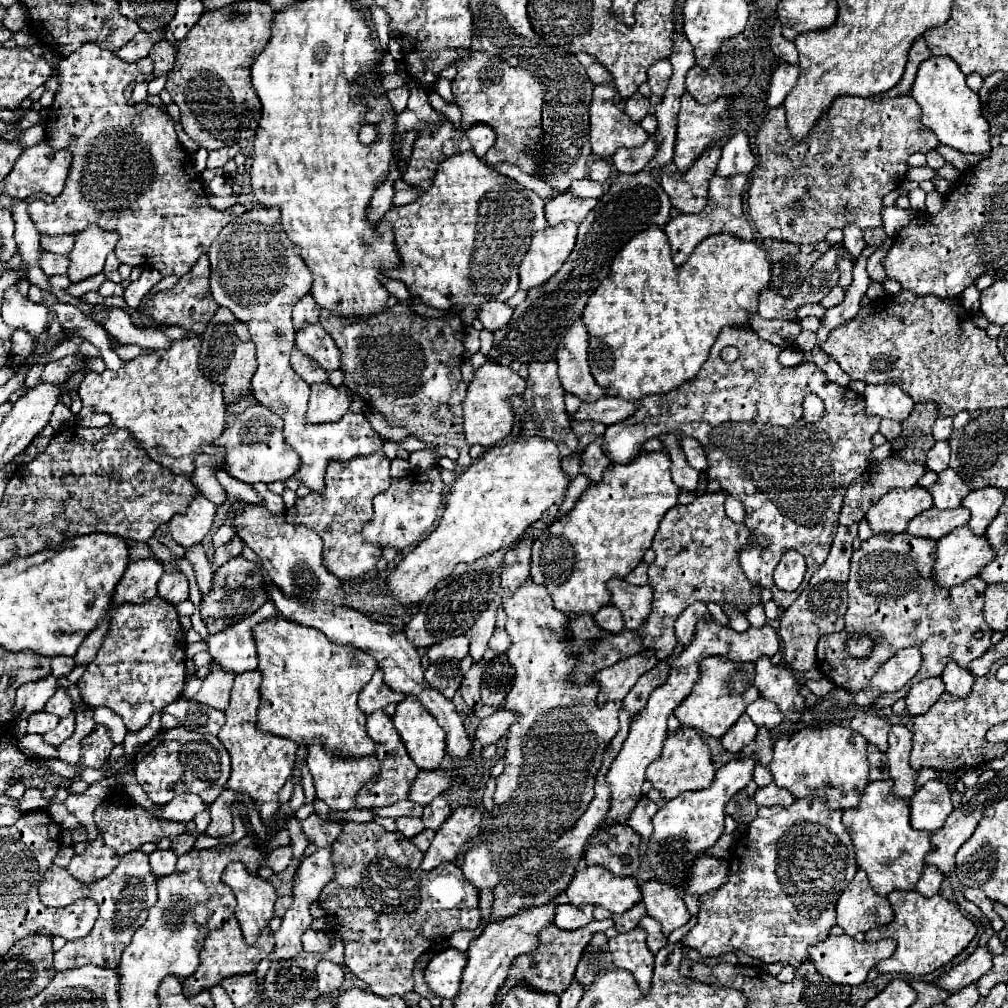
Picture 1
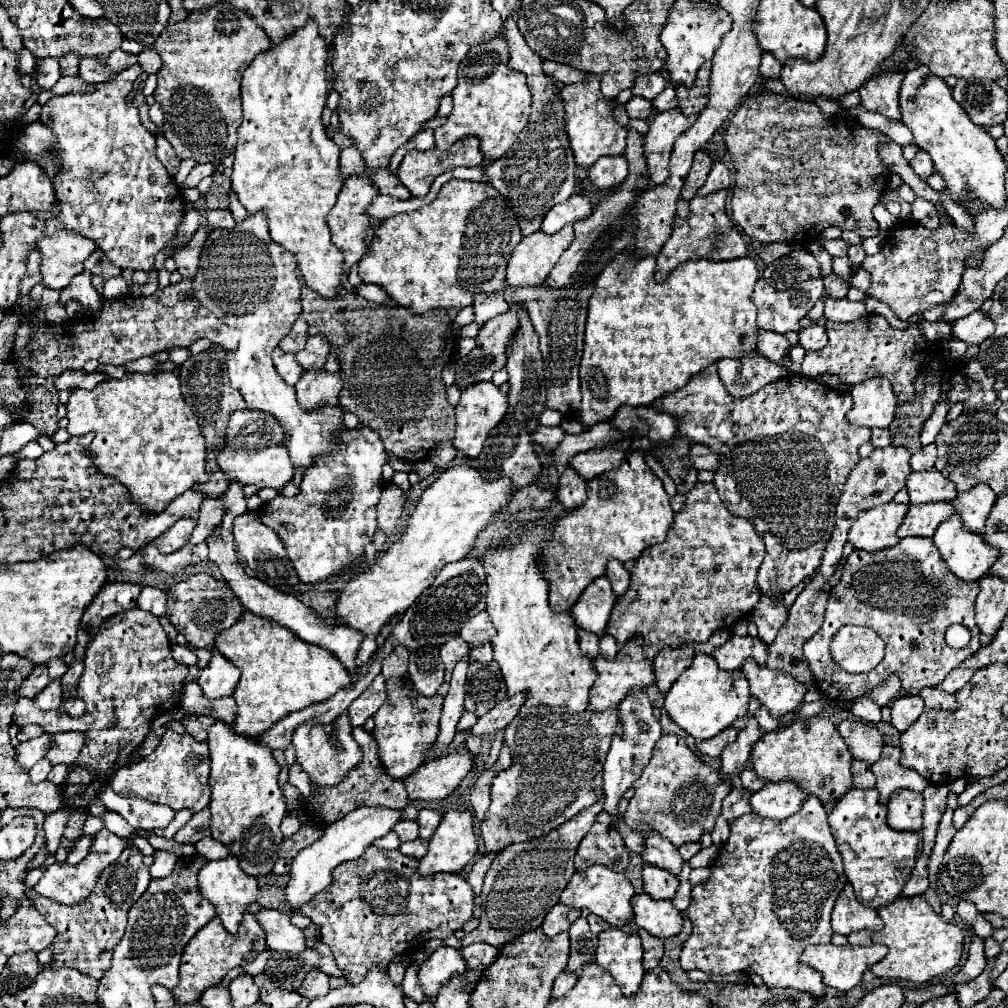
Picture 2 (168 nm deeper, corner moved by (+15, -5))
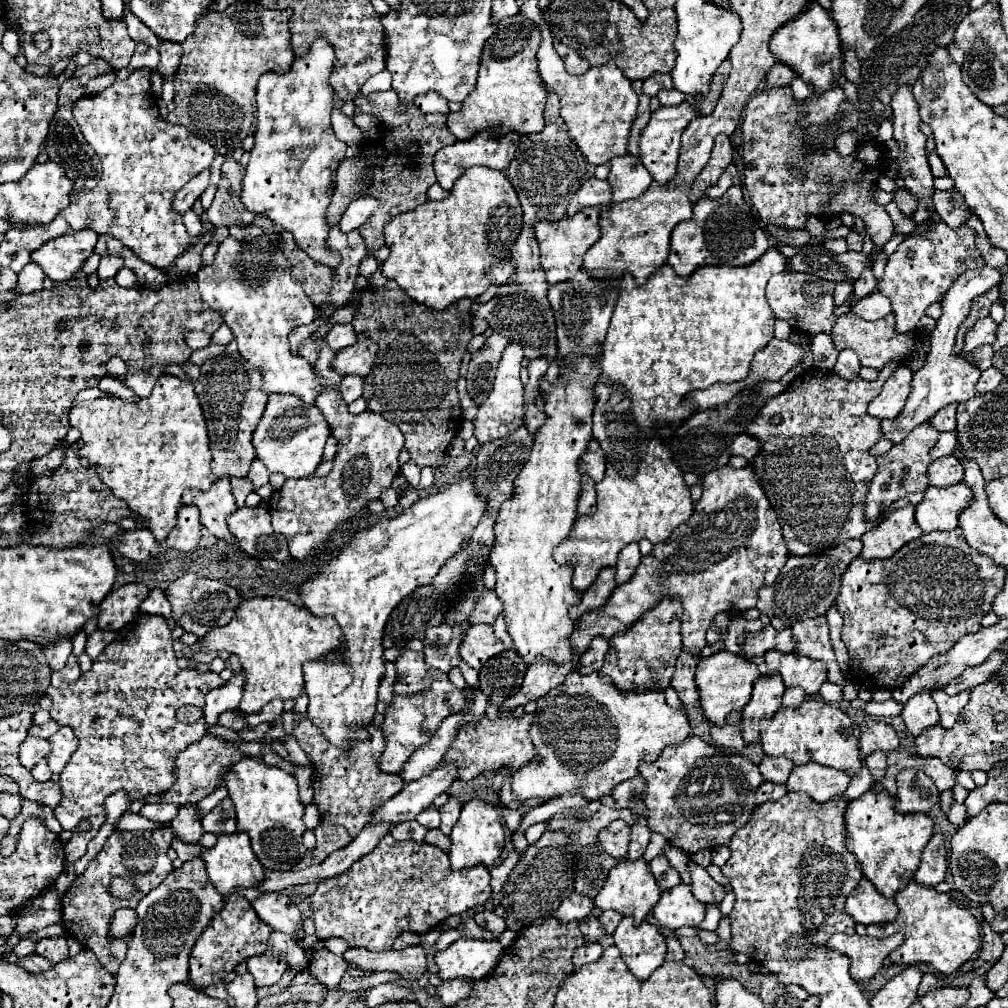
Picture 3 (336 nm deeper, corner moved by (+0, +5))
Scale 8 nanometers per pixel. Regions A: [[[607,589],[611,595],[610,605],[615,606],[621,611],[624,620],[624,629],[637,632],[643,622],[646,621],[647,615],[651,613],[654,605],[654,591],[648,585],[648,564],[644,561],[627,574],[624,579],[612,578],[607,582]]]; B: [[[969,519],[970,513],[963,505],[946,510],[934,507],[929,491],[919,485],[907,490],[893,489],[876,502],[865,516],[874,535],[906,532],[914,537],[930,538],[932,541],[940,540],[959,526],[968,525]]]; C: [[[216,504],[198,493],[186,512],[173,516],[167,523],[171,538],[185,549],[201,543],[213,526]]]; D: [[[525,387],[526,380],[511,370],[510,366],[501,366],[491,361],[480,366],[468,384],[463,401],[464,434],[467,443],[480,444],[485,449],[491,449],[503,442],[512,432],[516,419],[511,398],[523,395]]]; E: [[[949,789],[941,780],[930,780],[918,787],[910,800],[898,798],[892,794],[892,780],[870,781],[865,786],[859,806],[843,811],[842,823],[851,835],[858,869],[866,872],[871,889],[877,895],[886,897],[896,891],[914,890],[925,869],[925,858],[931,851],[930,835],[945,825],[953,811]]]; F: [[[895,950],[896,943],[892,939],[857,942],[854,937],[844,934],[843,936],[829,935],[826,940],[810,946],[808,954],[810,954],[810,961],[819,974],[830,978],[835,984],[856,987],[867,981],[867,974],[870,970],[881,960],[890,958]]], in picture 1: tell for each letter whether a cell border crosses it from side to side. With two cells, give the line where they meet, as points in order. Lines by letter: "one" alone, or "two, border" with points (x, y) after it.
A: two, border (624, 578), (634, 585), (647, 584)
B: two, border (933, 507), (924, 509), (915, 515), (908, 522), (906, 531)
C: one
D: one
E: two, border (909, 800), (908, 819), (910, 824), (916, 829), (930, 834)
F: one

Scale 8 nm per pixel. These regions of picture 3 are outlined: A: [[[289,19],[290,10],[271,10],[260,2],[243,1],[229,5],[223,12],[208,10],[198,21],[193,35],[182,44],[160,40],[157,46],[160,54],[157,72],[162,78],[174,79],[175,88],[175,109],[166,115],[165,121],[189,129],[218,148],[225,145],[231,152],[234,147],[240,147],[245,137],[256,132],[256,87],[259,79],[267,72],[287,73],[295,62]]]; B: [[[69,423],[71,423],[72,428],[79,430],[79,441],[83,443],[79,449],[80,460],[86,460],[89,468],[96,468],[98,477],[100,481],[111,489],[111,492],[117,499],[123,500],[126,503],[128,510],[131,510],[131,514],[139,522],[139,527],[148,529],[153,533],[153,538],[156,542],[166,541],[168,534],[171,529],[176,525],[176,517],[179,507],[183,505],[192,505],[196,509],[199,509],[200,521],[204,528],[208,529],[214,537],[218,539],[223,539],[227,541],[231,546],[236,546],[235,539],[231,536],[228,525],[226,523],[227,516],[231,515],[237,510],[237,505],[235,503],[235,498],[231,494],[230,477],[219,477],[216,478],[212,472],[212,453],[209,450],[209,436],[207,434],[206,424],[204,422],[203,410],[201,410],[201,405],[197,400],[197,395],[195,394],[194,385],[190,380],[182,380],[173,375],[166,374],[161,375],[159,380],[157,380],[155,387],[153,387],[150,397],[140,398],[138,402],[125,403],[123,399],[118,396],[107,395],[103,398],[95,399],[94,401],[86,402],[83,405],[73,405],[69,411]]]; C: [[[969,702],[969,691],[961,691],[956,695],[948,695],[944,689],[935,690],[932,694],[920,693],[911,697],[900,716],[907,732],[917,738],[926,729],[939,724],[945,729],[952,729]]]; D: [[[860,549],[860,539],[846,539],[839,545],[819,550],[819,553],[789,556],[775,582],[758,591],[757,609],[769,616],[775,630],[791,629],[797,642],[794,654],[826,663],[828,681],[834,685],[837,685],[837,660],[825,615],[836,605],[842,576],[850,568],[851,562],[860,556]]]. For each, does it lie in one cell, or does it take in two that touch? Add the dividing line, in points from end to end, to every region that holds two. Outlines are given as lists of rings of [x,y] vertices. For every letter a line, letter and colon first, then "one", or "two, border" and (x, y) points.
A: two, border (182, 44), (179, 64), (172, 78)
B: two, border (215, 477), (207, 490), (187, 489), (181, 495), (182, 503)
C: two, border (931, 694), (930, 697), (936, 704), (940, 723)
D: two, border (824, 616), (807, 618), (796, 622), (790, 628)

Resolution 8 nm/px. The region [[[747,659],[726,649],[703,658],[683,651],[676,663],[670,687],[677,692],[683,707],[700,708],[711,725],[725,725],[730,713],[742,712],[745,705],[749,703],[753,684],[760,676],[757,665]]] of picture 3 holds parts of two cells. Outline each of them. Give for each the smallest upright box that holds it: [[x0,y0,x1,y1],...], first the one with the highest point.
[[695,649,760,725],[670,652,700,708]]

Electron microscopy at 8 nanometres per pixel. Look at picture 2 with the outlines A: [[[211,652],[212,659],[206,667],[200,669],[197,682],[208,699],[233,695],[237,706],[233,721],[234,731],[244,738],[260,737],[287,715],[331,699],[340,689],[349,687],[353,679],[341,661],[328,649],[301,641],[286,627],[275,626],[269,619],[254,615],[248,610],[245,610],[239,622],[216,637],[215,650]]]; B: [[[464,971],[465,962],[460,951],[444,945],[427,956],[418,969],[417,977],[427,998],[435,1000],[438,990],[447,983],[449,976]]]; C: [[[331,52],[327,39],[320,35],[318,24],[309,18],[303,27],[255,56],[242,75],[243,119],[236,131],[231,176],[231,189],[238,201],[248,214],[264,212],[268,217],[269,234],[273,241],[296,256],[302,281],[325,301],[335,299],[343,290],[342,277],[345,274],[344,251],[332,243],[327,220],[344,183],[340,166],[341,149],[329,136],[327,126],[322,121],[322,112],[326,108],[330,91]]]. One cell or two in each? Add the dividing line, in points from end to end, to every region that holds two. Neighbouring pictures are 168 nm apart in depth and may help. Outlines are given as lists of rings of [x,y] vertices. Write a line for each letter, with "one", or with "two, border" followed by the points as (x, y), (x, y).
A: two, border (215, 650), (221, 652), (240, 671), (233, 694)
B: one
C: one

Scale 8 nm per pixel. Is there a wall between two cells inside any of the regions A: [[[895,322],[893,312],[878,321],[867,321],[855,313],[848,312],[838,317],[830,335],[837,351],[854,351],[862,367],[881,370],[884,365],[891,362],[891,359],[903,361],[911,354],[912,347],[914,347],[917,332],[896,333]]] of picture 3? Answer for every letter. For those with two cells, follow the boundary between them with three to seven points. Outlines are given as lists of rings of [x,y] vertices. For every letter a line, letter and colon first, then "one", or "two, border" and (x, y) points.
A: one

